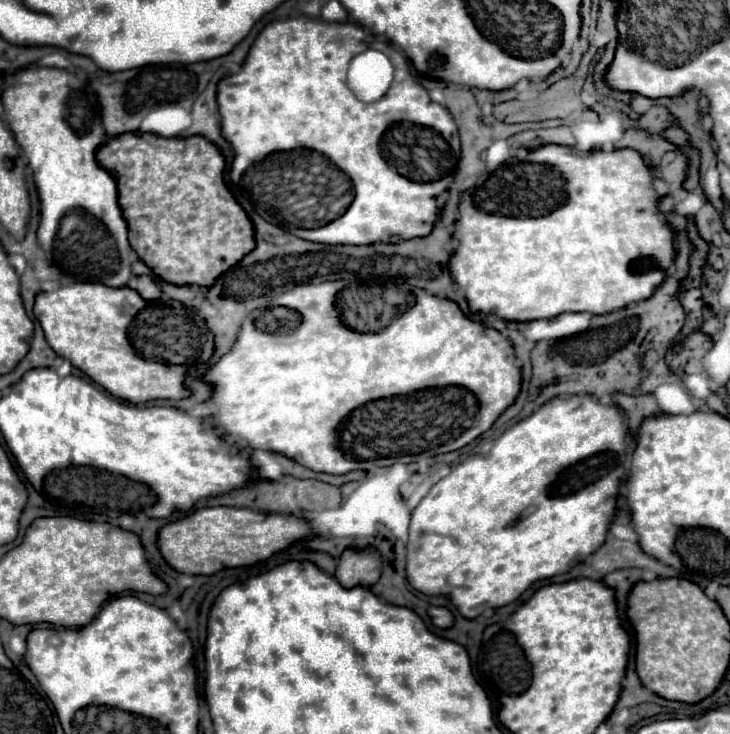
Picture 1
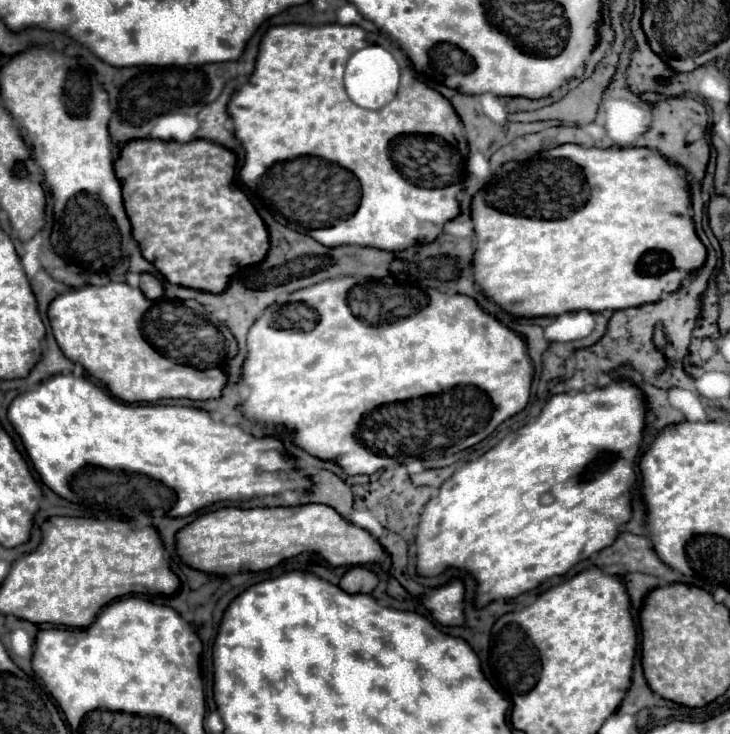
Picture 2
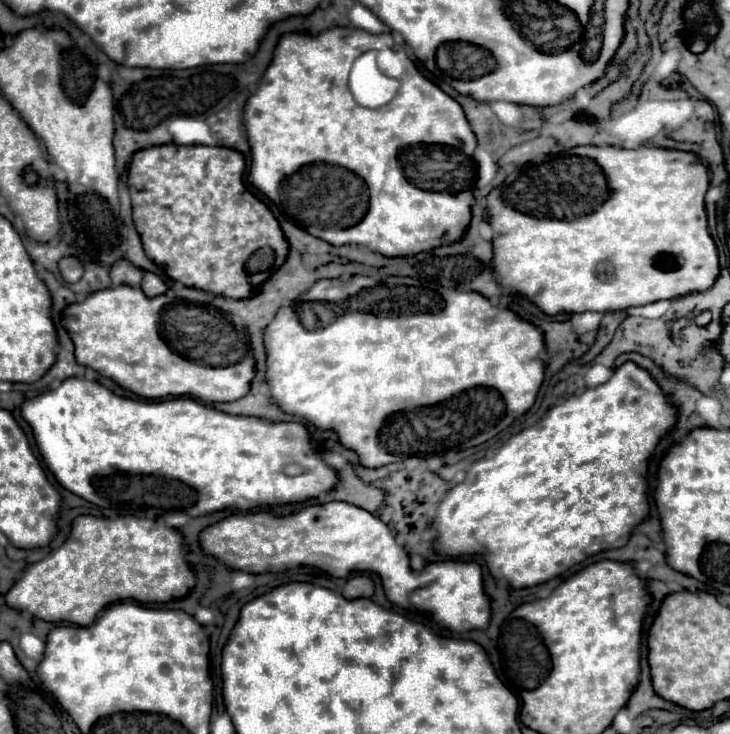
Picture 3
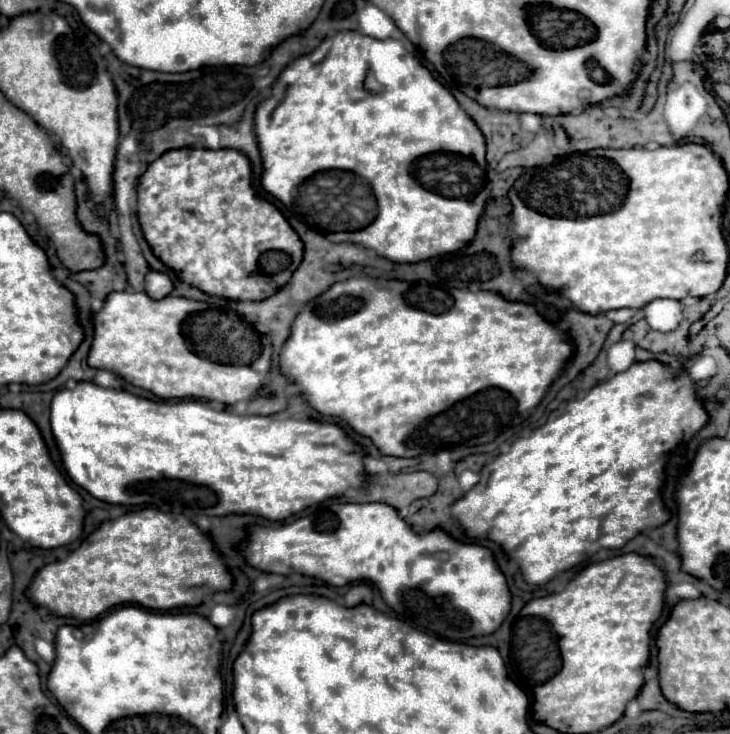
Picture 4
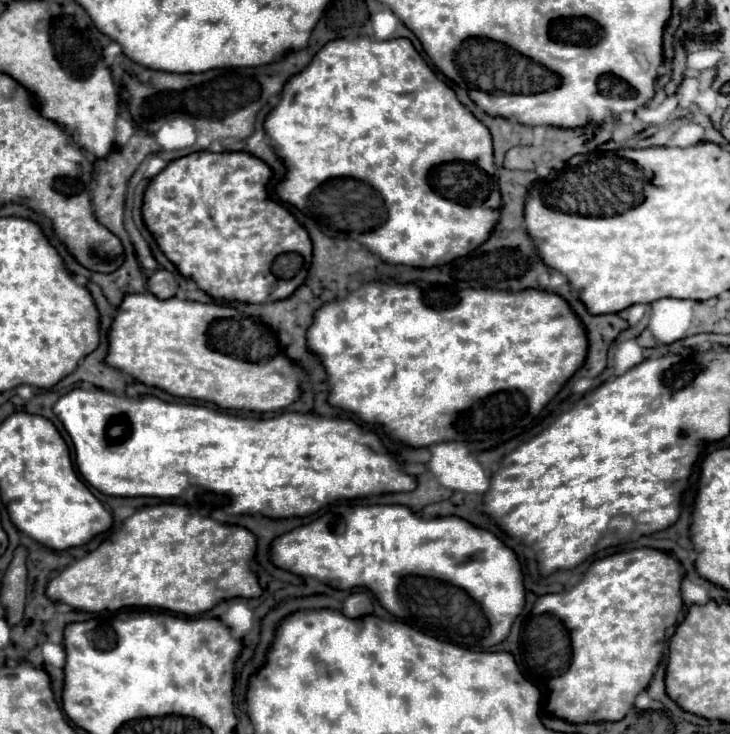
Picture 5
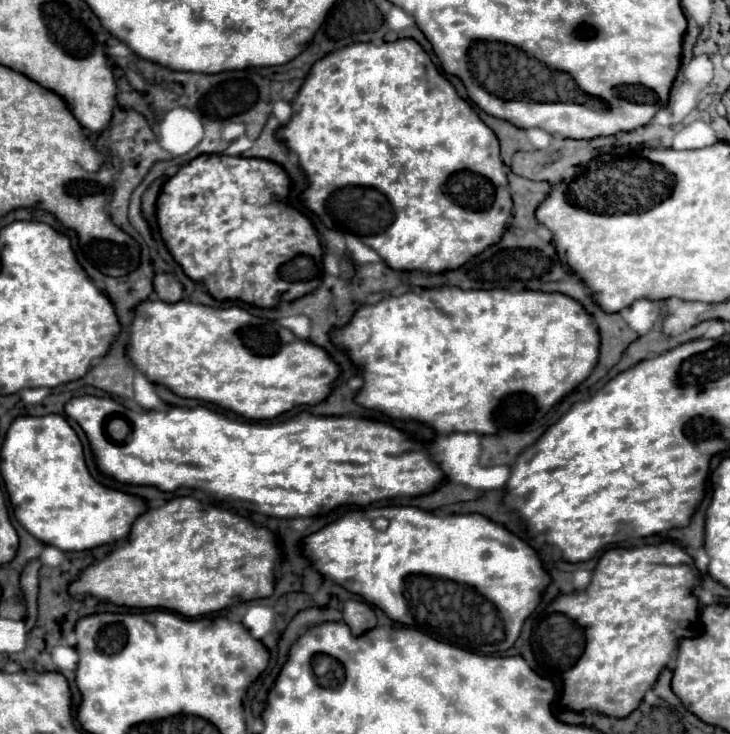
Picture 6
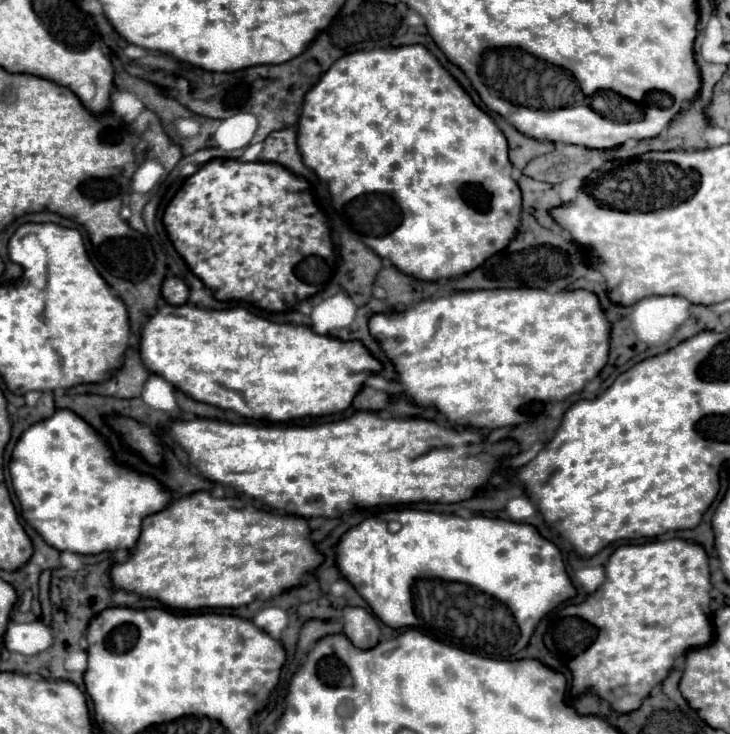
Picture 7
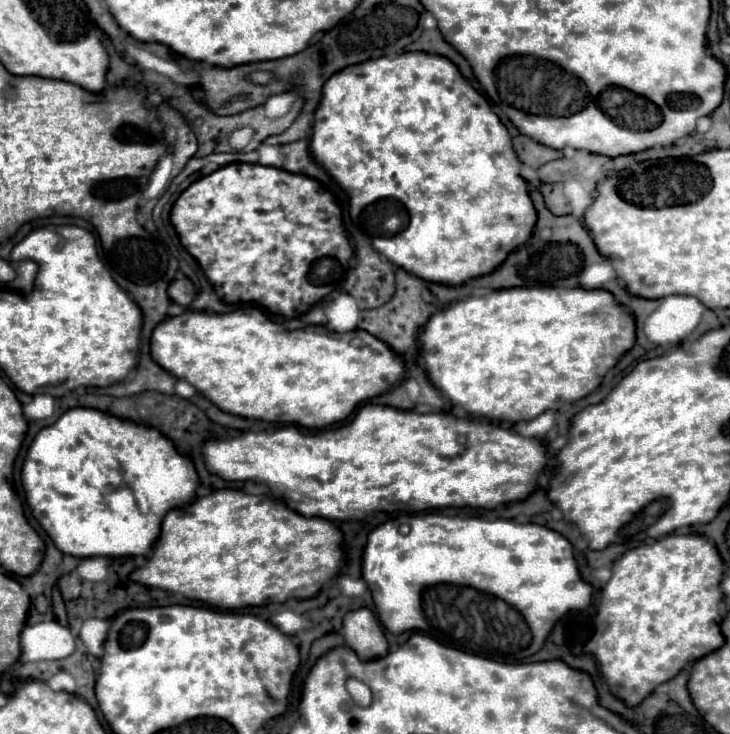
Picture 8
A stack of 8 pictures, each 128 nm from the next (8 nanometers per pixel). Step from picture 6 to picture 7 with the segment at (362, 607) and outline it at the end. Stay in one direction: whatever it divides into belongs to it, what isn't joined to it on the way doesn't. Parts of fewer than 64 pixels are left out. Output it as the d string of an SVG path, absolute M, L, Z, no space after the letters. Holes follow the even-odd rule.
M344 608L344 634L358 648L372 648L380 640L380 626L366 608Z

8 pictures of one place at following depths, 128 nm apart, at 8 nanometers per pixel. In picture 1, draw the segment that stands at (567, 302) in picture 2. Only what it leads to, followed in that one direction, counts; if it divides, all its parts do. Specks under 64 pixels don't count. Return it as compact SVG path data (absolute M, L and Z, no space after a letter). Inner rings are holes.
M548 144L542 148L530 150L528 156L524 156L522 160L518 158L510 164L500 166L480 186L466 190L460 196L460 204L458 204L460 218L454 222L454 234L452 234L458 240L458 246L452 252L448 266L452 272L452 280L460 286L460 290L464 292L468 300L470 312L472 314L478 314L478 312L496 314L498 318L508 320L508 322L526 322L526 320L536 320L536 318L554 318L564 312L606 314L606 312L624 308L624 304L628 302L650 298L654 288L660 286L662 280L666 278L666 270L672 266L672 258L674 258L674 248L672 248L674 234L672 234L672 228L664 220L660 220L662 214L656 208L660 196L652 188L652 178L654 178L652 170L648 168L644 158L636 150L626 148L626 150L612 150L612 152L604 152L604 150L582 152L570 146Z

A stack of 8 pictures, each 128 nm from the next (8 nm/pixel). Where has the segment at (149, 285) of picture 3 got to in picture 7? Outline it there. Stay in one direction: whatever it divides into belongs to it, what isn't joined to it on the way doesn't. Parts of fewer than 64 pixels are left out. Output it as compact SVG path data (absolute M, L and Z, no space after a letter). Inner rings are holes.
M164 278L162 282L162 298L172 304L172 306L180 306L180 304L186 304L188 300L188 286L180 280L180 278Z

